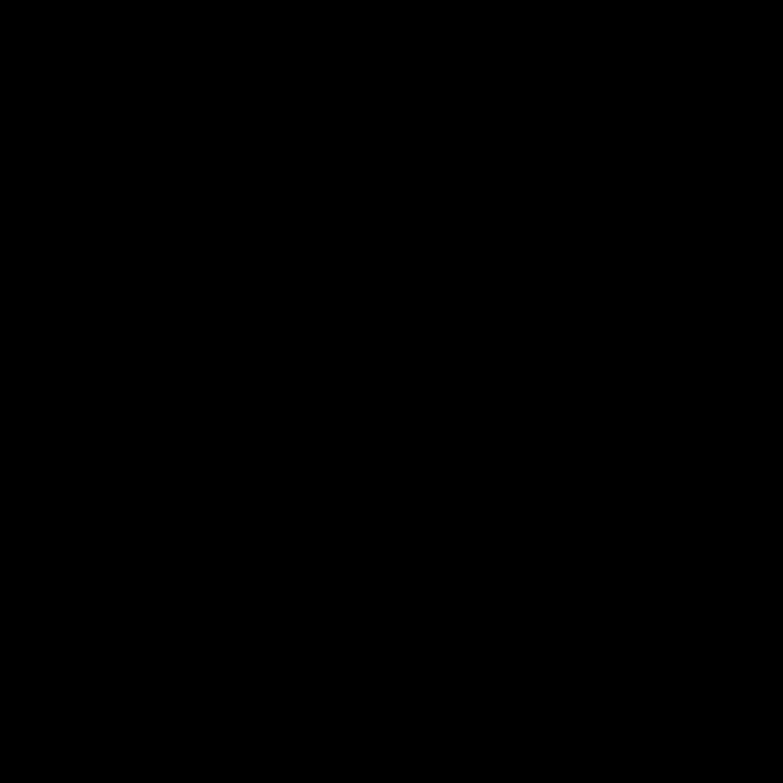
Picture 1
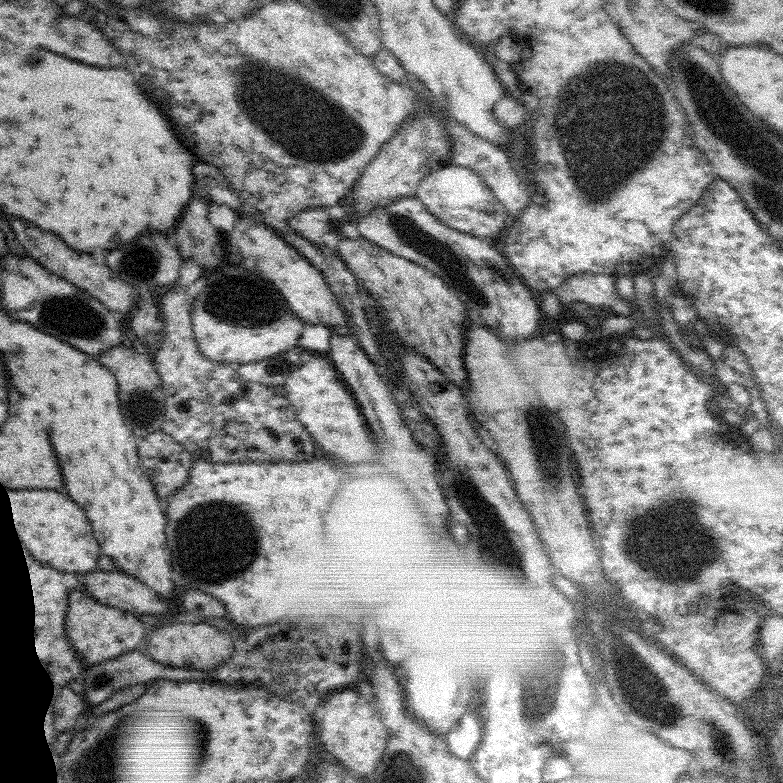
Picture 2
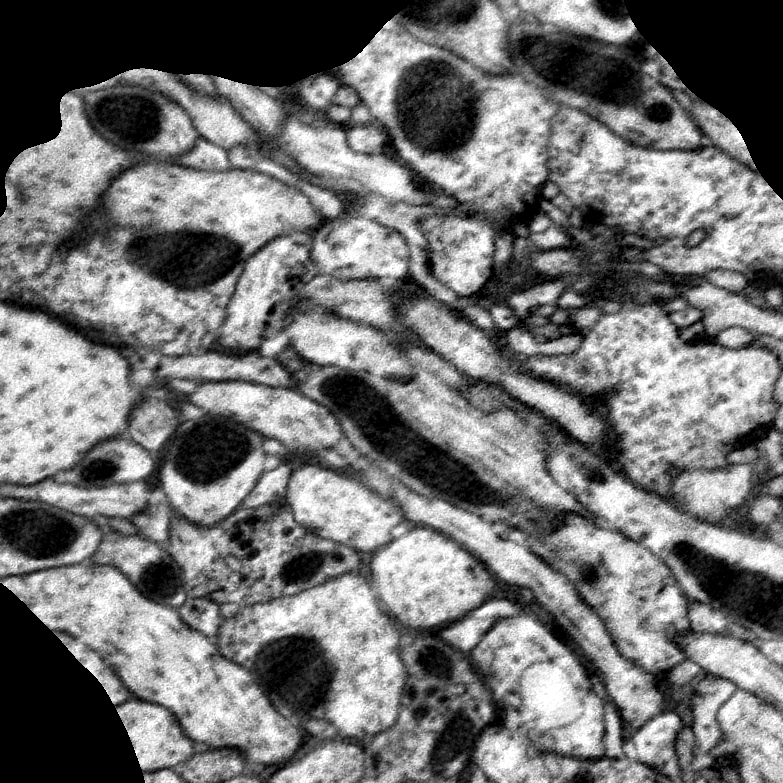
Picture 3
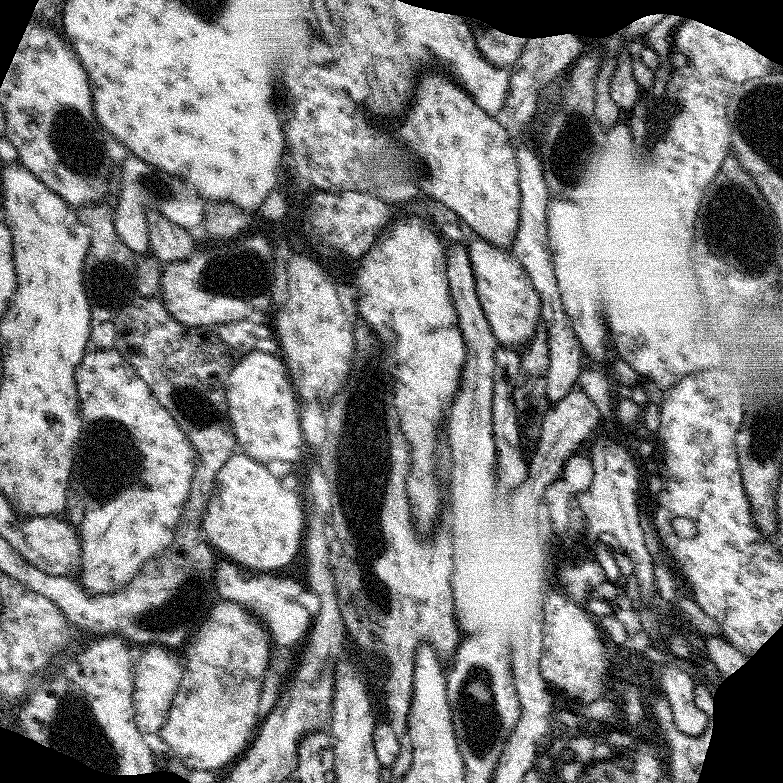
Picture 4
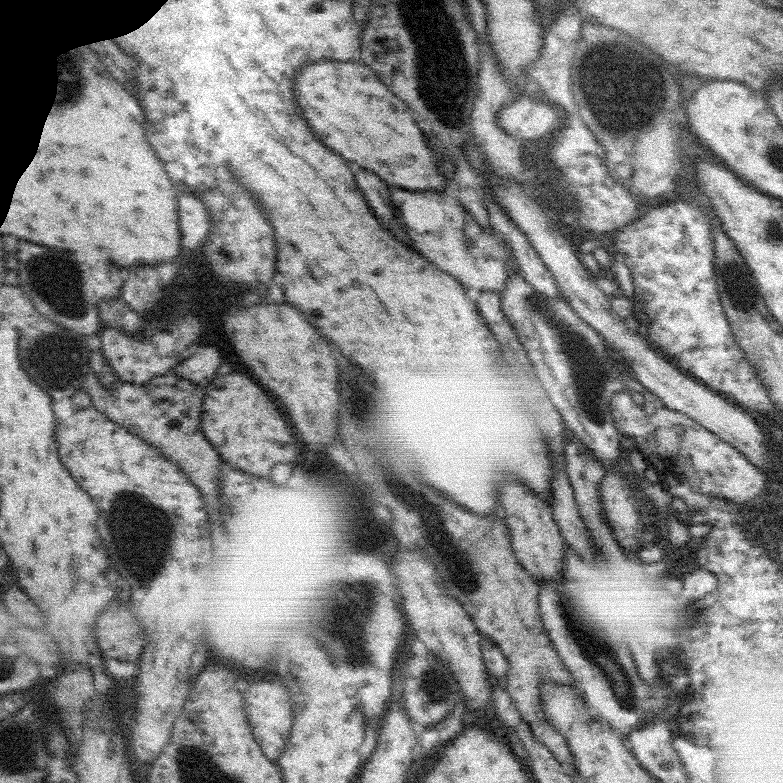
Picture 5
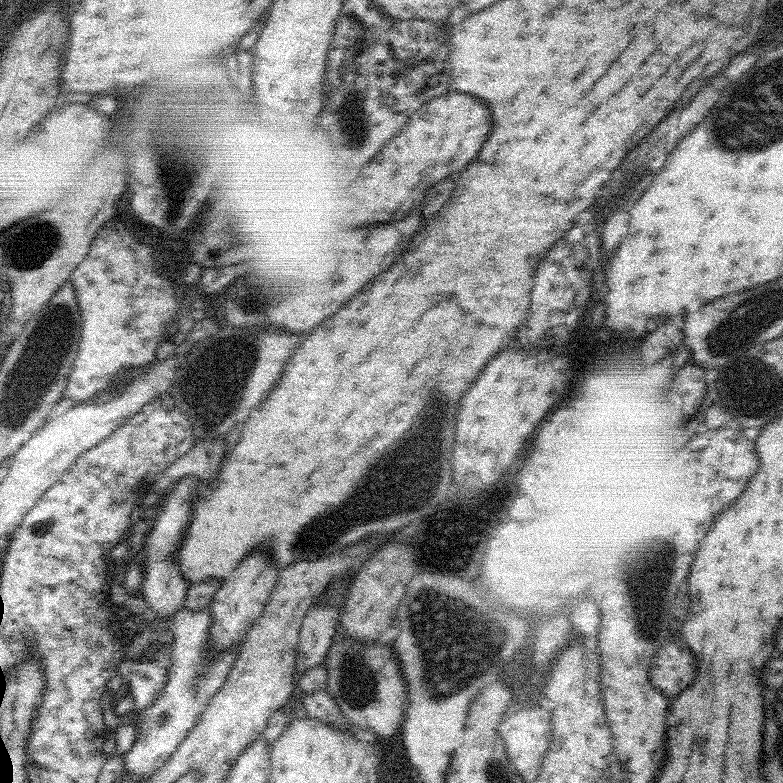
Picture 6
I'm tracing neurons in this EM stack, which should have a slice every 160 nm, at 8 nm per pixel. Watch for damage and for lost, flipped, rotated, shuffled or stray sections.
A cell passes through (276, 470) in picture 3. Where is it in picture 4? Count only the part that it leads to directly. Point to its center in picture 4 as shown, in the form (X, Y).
(243, 335)

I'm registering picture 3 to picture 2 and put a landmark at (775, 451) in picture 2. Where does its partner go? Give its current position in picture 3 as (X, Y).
(745, 313)

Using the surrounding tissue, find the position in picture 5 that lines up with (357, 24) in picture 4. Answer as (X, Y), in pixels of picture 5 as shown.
(190, 26)

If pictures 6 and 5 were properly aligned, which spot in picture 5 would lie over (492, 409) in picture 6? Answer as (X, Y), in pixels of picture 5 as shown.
(306, 386)

